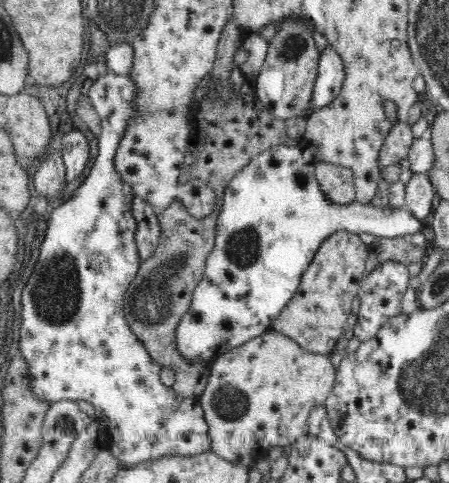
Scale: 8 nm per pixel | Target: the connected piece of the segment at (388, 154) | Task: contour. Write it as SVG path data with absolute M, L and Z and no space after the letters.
M384 101L386 118L392 122L392 128L379 150L377 162L378 170L384 170L385 166L398 164L403 158L407 158L410 147L413 144L412 127L408 123L398 122L397 108L394 102Z

